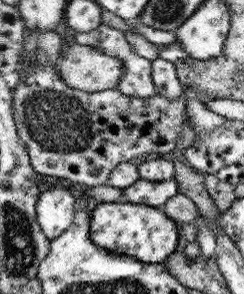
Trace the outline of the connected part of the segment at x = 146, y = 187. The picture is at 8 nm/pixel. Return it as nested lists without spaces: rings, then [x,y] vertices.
[[[175,178],[165,181],[138,179],[122,191],[127,197],[127,203],[146,204],[152,208],[162,208],[179,192]]]

